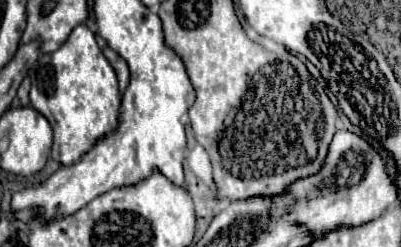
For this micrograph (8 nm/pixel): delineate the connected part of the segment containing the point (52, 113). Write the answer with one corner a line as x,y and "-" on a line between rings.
76,25
58,51
40,55
30,71
30,79
30,105
48,119
54,131
54,161
72,165
72,161
78,161
92,147
96,137
116,129
116,113
120,107
116,73
86,25

